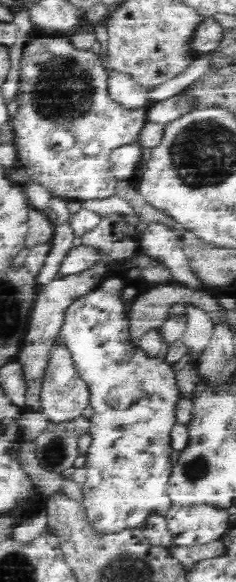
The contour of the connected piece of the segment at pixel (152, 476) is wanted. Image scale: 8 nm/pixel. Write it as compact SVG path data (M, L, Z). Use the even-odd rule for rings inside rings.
M119 277L103 279L95 289L88 292L85 296L81 296L81 298L78 298L69 306L69 310L67 314L65 314L65 322L62 324L58 335L60 336L60 340L63 340L65 345L69 347L69 351L71 351L71 356L73 357L73 363L76 364L81 379L88 385L90 391L90 407L95 411L93 412L93 416L91 416L91 427L88 430L92 442L89 451L85 455L84 471L86 479L85 482L80 485L81 500L79 502L85 513L85 519L87 523L89 523L90 528L93 529L93 532L95 532L95 535L113 535L128 529L143 529L151 515L164 517L173 506L171 497L169 497L167 492L171 470L174 466L174 463L171 462L171 452L173 452L171 448L171 430L173 430L173 426L178 424L176 413L183 394L179 391L179 386L177 386L175 370L169 363L166 363L164 359L159 357L149 358L139 346L130 345L127 317L128 307L122 300L122 290L128 283L128 280Z

